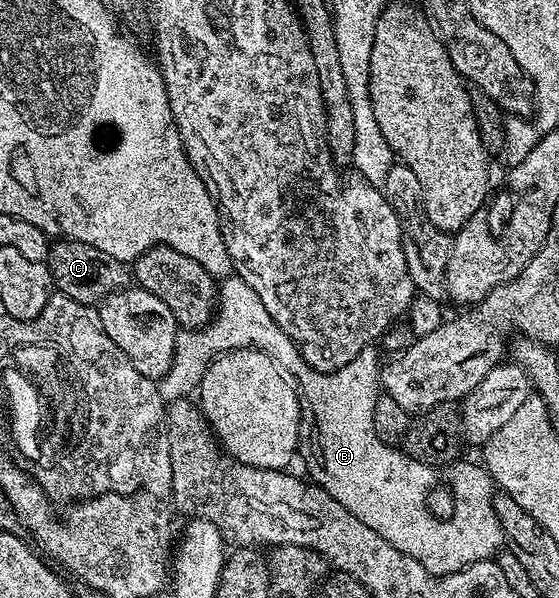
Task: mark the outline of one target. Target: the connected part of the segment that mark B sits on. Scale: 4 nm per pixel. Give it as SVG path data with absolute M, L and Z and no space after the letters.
M237 274L227 275L218 284L218 303L209 322L200 328L179 331L172 354L172 366L166 377L157 381L162 399L167 402L185 400L191 394L197 393L210 363L221 353L235 352L237 348L258 348L261 352L267 352L293 377L300 389L301 399L310 403L308 416L314 419L314 429L310 432L308 447L314 452L314 460L322 460L322 481L318 483L318 487L326 489L329 496L334 496L336 502L356 514L356 518L360 518L364 526L372 526L376 534L392 542L392 546L407 552L412 558L421 560L423 566L431 572L445 574L467 568L469 564L478 561L478 532L502 532L500 518L496 516L494 509L496 489L492 481L486 480L486 472L480 465L455 462L445 469L445 483L450 487L455 509L452 510L451 519L435 519L431 517L427 504L430 492L436 487L433 478L435 469L428 464L416 464L411 456L400 454L397 447L384 446L373 432L372 414L376 399L374 357L379 352L377 347L360 350L360 354L352 358L350 366L340 366L340 370L335 372L316 371L312 366L308 366L308 362L304 362L294 340L288 338L288 334L280 330L280 326L276 326L272 314L268 314L264 302L260 302L260 294L256 294L256 290L252 290L252 286L248 286L248 282L244 282Z

